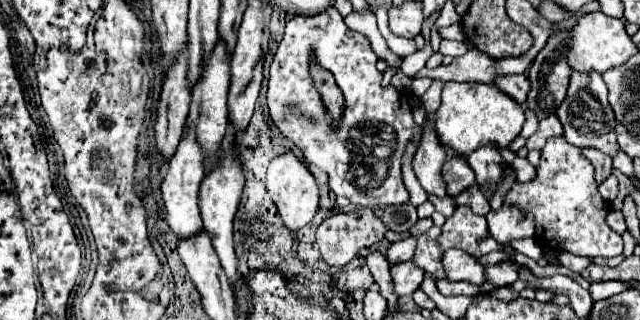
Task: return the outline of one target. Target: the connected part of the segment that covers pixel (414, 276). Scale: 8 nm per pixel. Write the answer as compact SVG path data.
M398 262L390 268L392 272L392 280L394 280L394 292L398 296L406 296L412 294L414 290L418 290L420 280L424 280L424 270L418 268L414 262Z

